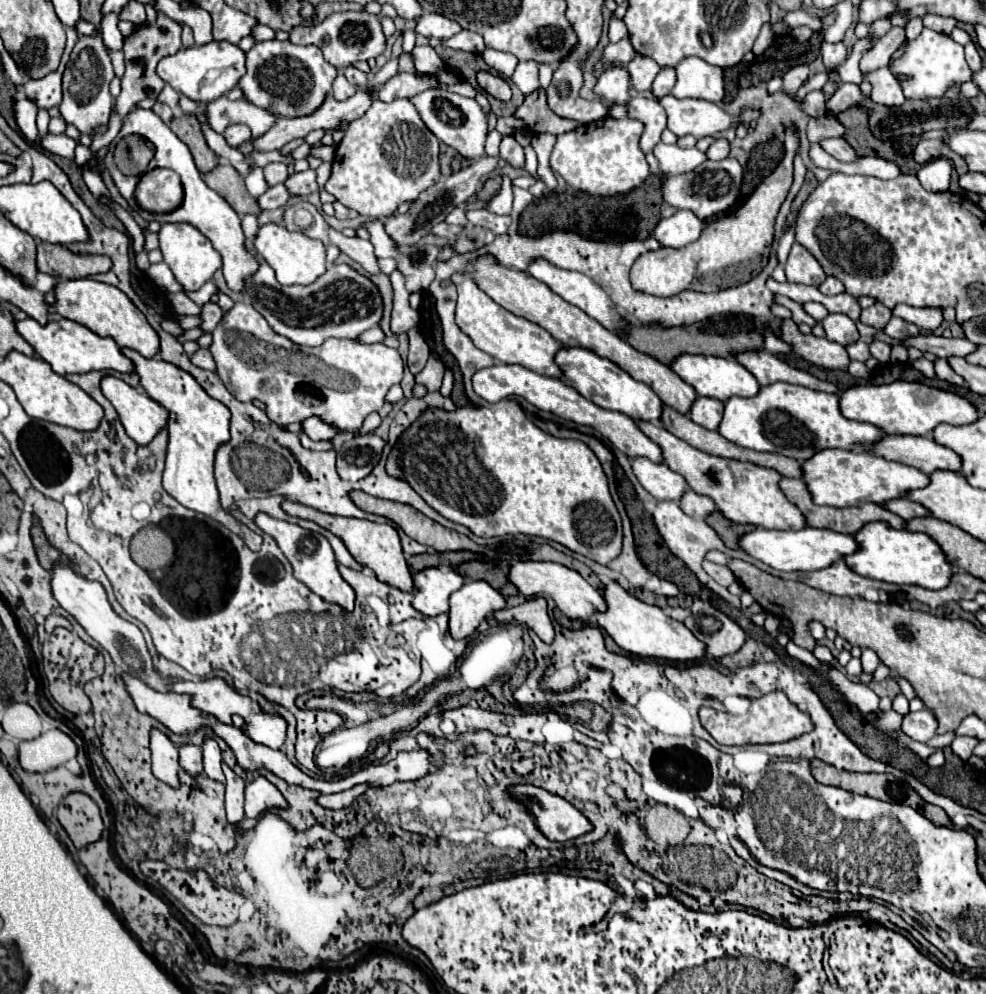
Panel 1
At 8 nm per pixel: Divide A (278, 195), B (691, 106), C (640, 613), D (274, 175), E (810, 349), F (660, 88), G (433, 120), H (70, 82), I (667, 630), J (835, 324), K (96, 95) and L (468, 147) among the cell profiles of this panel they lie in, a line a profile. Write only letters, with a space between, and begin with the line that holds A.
A
B
C I
D
E
F
G L
H K
J

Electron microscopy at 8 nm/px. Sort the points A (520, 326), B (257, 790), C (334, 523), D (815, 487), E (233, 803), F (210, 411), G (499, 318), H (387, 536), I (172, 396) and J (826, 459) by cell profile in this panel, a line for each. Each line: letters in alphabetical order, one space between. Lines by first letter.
A G
B
C H
D J
E
F I

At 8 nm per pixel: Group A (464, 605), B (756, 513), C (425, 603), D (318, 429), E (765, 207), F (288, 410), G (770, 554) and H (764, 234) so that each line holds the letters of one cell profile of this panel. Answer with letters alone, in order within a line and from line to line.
A
B
C
D
E H
F
G

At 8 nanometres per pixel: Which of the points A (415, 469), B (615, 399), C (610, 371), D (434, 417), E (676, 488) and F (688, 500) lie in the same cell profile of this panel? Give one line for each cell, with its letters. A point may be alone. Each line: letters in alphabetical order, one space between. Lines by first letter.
A D
B C
E
F

